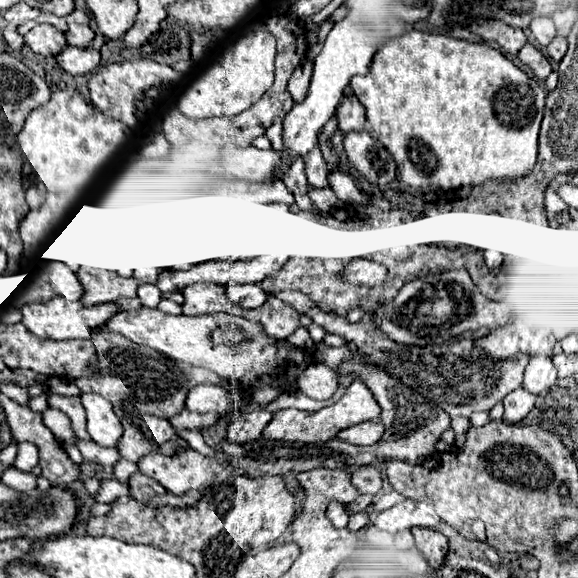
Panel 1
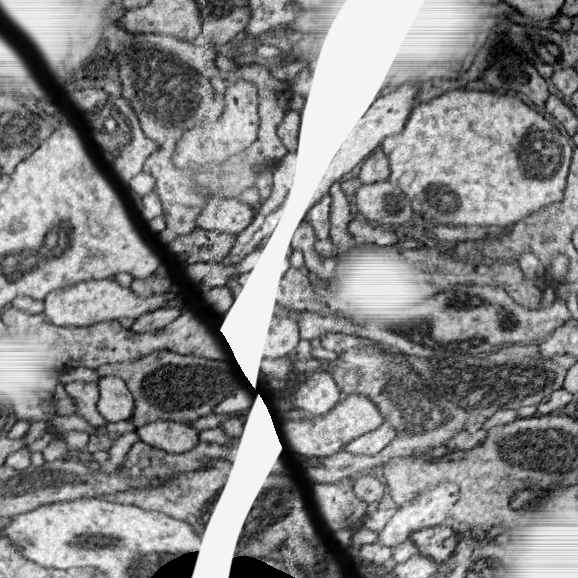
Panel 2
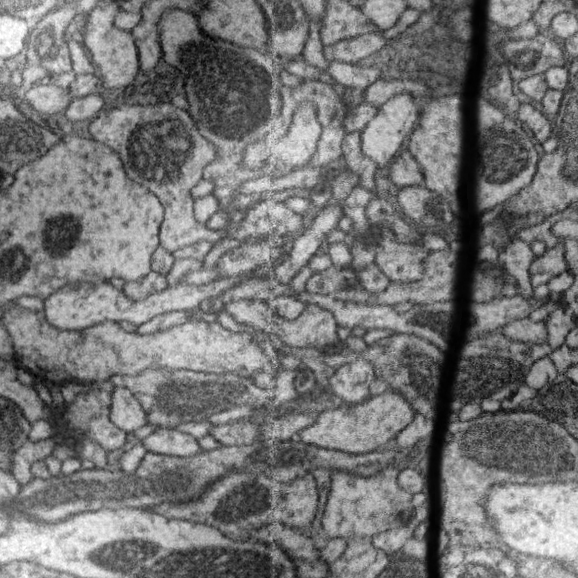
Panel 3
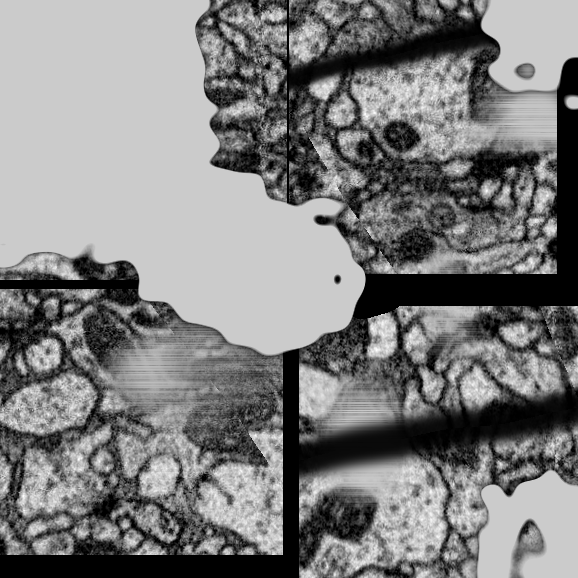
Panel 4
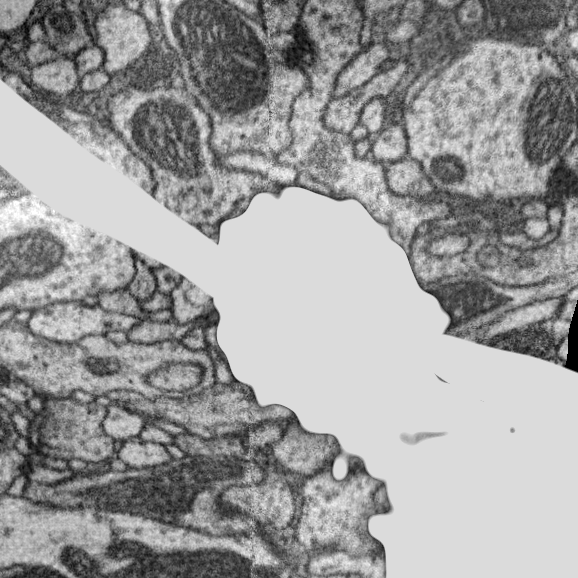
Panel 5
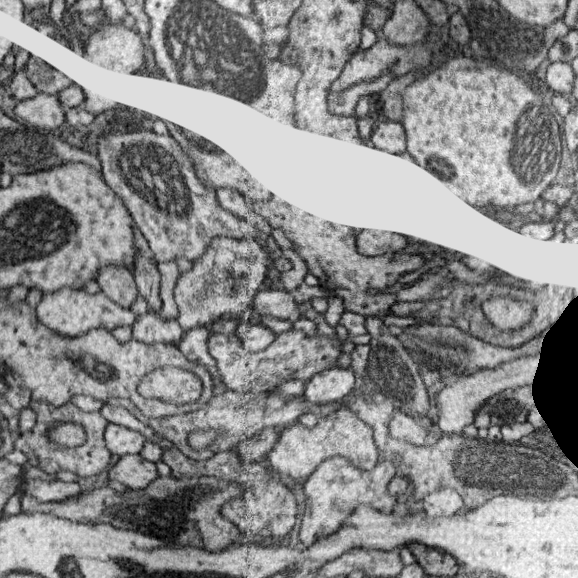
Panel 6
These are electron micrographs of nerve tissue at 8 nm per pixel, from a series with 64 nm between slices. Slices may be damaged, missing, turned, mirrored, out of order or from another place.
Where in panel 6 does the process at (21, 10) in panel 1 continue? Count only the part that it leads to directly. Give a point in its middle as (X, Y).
(21, 88)

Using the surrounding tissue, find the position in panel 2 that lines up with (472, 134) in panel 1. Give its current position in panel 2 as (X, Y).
(499, 182)

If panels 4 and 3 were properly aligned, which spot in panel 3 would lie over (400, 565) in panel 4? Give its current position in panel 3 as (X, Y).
(108, 276)

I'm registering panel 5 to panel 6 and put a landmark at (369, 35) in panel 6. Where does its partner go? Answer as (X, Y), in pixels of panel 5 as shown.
(368, 45)

